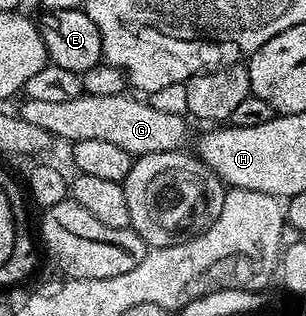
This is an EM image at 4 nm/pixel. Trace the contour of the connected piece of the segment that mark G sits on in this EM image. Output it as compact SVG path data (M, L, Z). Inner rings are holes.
M85 93L73 100L61 102L25 98L24 104L18 108L18 114L20 118L30 121L30 125L46 129L53 140L68 139L69 144L78 141L107 141L126 149L126 153L133 157L181 150L188 139L189 120L183 115L162 113L143 98L131 99L130 95L125 93L114 97L94 97Z

